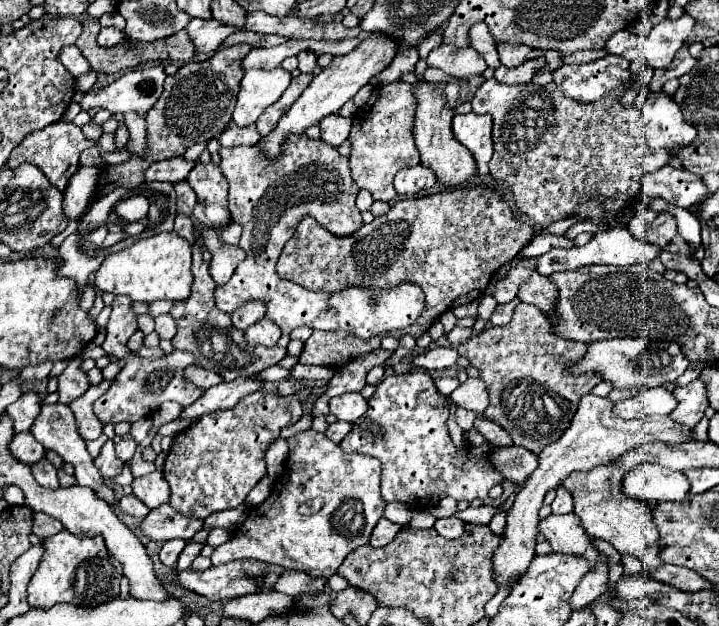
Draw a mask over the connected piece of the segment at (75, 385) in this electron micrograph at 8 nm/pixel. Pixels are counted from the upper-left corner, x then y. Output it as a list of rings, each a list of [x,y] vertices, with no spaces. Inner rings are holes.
[[[71,359],[67,369],[59,375],[59,403],[69,405],[75,397],[87,391],[89,381],[87,375],[79,369],[81,359]]]

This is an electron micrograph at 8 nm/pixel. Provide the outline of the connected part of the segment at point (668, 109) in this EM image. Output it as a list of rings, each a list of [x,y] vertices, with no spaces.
[[[649,91],[643,105],[643,135],[649,147],[667,147],[671,153],[697,137],[697,129],[685,123],[675,99],[663,91]]]

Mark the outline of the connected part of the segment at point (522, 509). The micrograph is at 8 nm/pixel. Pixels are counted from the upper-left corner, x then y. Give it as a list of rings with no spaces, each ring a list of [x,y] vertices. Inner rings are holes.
[[[591,393],[583,395],[579,401],[579,409],[571,421],[571,427],[563,433],[563,437],[557,443],[547,445],[539,453],[539,465],[537,469],[529,475],[525,485],[515,497],[515,503],[511,511],[507,513],[507,527],[503,533],[503,543],[493,555],[495,563],[495,581],[497,585],[501,583],[513,583],[517,577],[521,577],[531,559],[535,557],[535,535],[537,535],[537,525],[539,517],[537,511],[543,505],[543,497],[547,491],[557,489],[559,483],[573,471],[591,471],[597,465],[607,463],[609,459],[619,457],[621,453],[635,449],[643,443],[651,443],[655,439],[665,441],[669,445],[677,445],[683,441],[689,441],[693,429],[677,425],[669,417],[651,417],[651,419],[633,419],[633,421],[623,421],[613,415],[613,403],[605,397],[595,397]]]

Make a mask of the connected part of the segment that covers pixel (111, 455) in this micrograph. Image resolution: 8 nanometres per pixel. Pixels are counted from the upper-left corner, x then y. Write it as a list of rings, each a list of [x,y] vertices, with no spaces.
[[[111,439],[101,447],[101,453],[93,463],[95,463],[95,467],[101,471],[101,475],[105,479],[113,479],[121,471],[121,465],[123,465],[123,461],[117,459],[117,455],[115,455]]]

